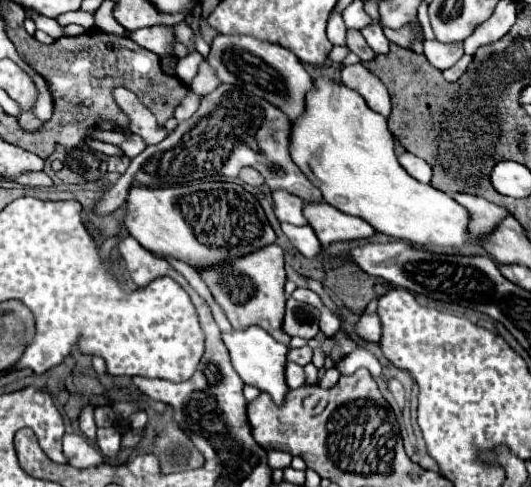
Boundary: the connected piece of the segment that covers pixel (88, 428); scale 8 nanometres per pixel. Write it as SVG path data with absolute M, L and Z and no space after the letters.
M85 407L81 413L79 413L79 425L81 425L81 431L87 435L87 439L91 441L97 441L97 427L95 427L95 421L93 421L93 407Z

